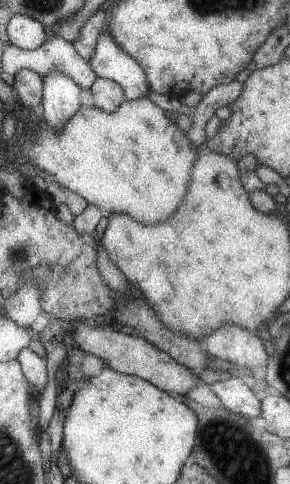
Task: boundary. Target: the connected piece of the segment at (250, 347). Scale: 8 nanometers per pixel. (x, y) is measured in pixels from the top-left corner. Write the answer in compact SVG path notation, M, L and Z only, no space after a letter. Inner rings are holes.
M227 323L201 339L201 344L209 355L231 362L237 368L253 370L257 366L265 366L268 359L263 342L257 335Z

